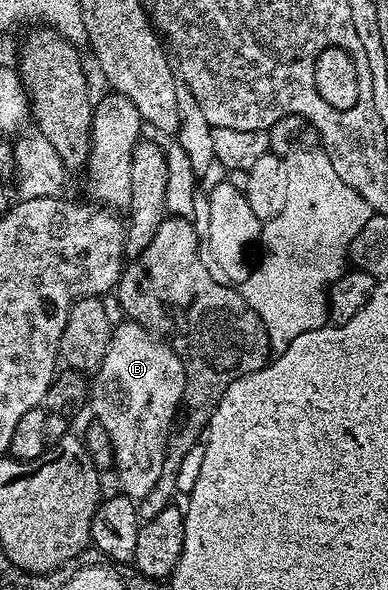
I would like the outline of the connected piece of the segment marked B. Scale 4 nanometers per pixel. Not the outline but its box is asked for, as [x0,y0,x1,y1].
[90,321,184,499]

